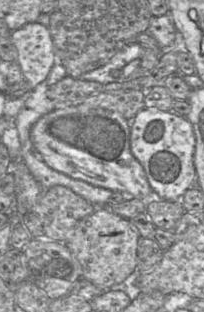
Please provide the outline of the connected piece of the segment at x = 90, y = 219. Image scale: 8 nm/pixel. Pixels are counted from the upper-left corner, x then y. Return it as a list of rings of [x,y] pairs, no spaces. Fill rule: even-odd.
[[[97,208],[82,219],[66,246],[78,260],[84,279],[102,290],[123,282],[137,266],[137,247],[140,235],[130,220],[103,208]]]

